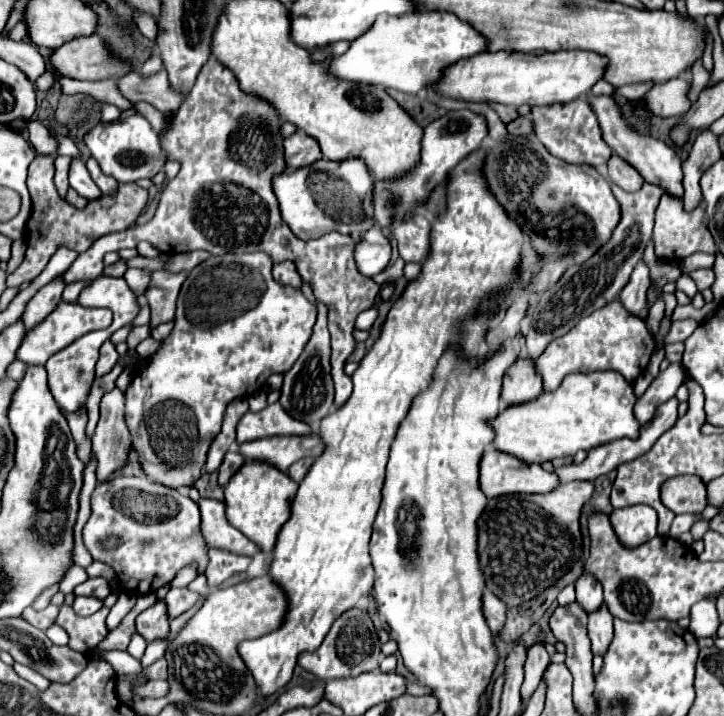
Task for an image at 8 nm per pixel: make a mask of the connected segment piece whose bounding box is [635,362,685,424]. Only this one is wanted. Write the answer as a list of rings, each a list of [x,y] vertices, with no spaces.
[[[681,362],[669,364],[659,376],[651,382],[647,392],[639,398],[639,406],[635,406],[635,416],[645,424],[651,420],[651,414],[655,414],[655,406],[665,402],[667,398],[675,396],[677,388],[685,380],[685,370]]]

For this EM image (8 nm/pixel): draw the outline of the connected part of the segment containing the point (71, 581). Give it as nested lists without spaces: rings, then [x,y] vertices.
[[[73,564],[67,572],[65,572],[65,576],[63,576],[63,580],[61,580],[61,592],[65,592],[65,594],[69,594],[69,592],[73,592],[73,588],[77,586],[77,584],[81,584],[81,582],[85,582],[89,576],[87,576],[87,572],[85,572],[85,568],[81,568],[81,566],[77,566],[77,564]]]

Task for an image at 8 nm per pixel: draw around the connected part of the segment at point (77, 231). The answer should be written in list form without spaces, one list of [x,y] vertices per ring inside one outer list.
[[[37,154],[35,160],[29,166],[29,194],[31,194],[31,218],[29,218],[29,228],[25,230],[25,242],[29,234],[29,244],[25,250],[25,260],[21,266],[7,276],[7,286],[21,286],[23,282],[35,280],[51,256],[57,252],[57,248],[65,246],[75,252],[85,252],[97,238],[111,234],[111,232],[121,232],[127,230],[139,214],[145,210],[149,192],[137,184],[119,184],[117,192],[113,196],[101,196],[97,200],[89,200],[83,210],[67,204],[67,200],[59,198],[54,184],[54,156]]]

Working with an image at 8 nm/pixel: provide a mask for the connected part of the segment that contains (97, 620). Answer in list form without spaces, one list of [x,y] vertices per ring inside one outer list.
[[[63,604],[59,608],[59,616],[55,620],[55,624],[59,624],[61,628],[65,628],[65,632],[69,634],[69,646],[77,652],[91,652],[95,646],[99,646],[107,634],[109,634],[109,628],[105,624],[107,620],[107,614],[109,614],[109,608],[101,608],[99,612],[87,616],[87,618],[81,618],[73,612],[71,606]]]

